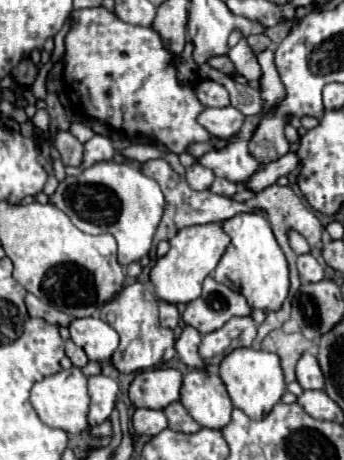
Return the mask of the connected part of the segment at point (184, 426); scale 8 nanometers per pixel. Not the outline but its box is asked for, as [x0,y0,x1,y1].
[163,402,201,434]

